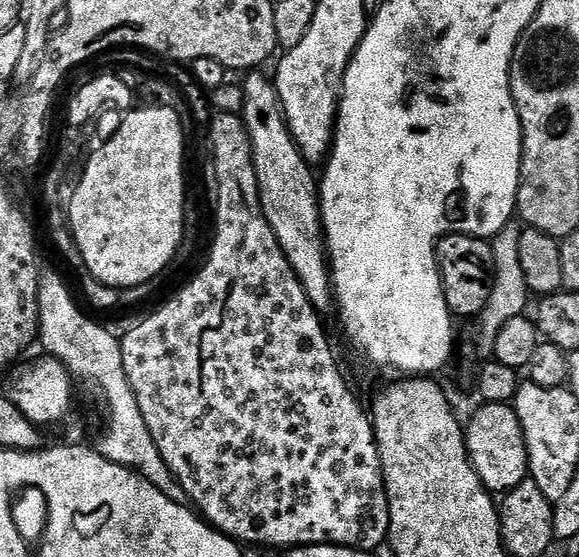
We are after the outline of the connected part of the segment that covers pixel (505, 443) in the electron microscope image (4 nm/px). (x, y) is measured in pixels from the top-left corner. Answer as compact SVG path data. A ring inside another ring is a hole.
M482 403L480 407L481 409L470 418L469 424L467 420L465 449L469 452L469 461L472 462L473 469L477 471L490 493L504 494L519 486L519 482L523 482L529 476L529 451L525 445L523 426L519 426L517 411L509 404Z

